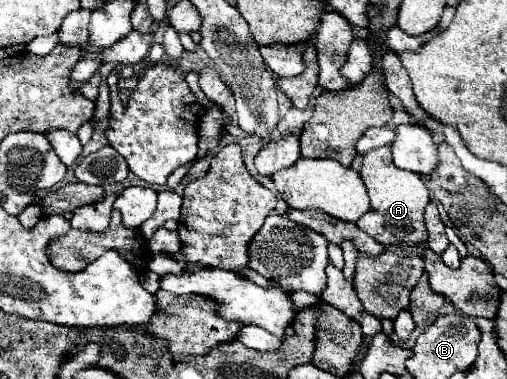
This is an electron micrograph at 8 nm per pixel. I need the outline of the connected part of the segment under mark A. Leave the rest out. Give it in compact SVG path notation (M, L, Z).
M381 146L363 154L361 178L367 186L367 194L371 198L371 206L367 214L363 214L357 224L369 236L373 236L381 244L417 244L427 240L427 228L423 222L423 210L429 202L429 192L419 174L401 170L393 164L391 148Z

